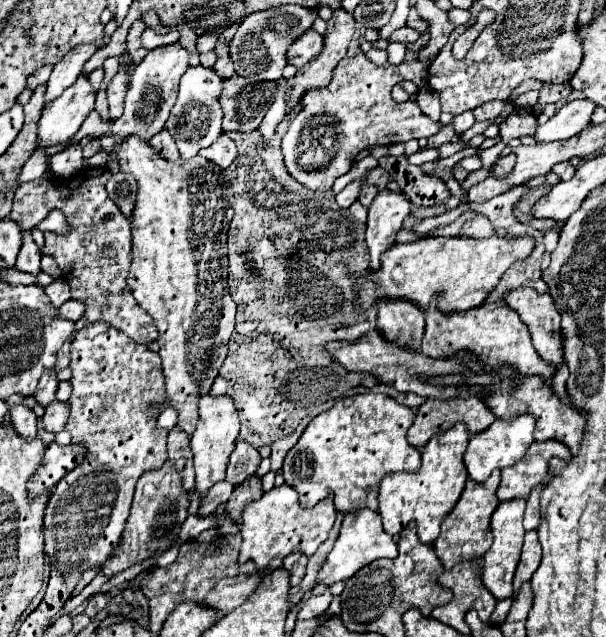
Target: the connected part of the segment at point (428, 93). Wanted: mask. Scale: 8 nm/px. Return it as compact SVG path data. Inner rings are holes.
M424 85L424 87L418 91L416 103L420 105L422 113L428 115L432 121L438 121L438 119L440 119L440 97L438 97L428 85Z

